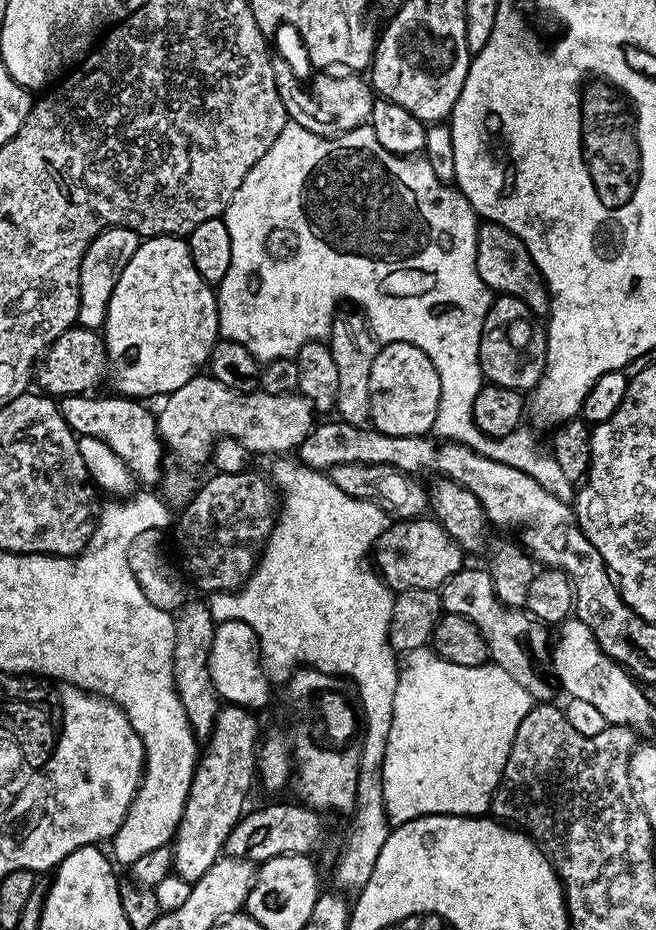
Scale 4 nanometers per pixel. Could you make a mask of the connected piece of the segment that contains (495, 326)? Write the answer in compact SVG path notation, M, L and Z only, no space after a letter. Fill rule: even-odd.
M503 294L493 299L480 335L480 371L487 383L513 388L521 394L527 393L527 388L535 389L546 366L546 336L543 331L536 332L535 322L526 302Z

